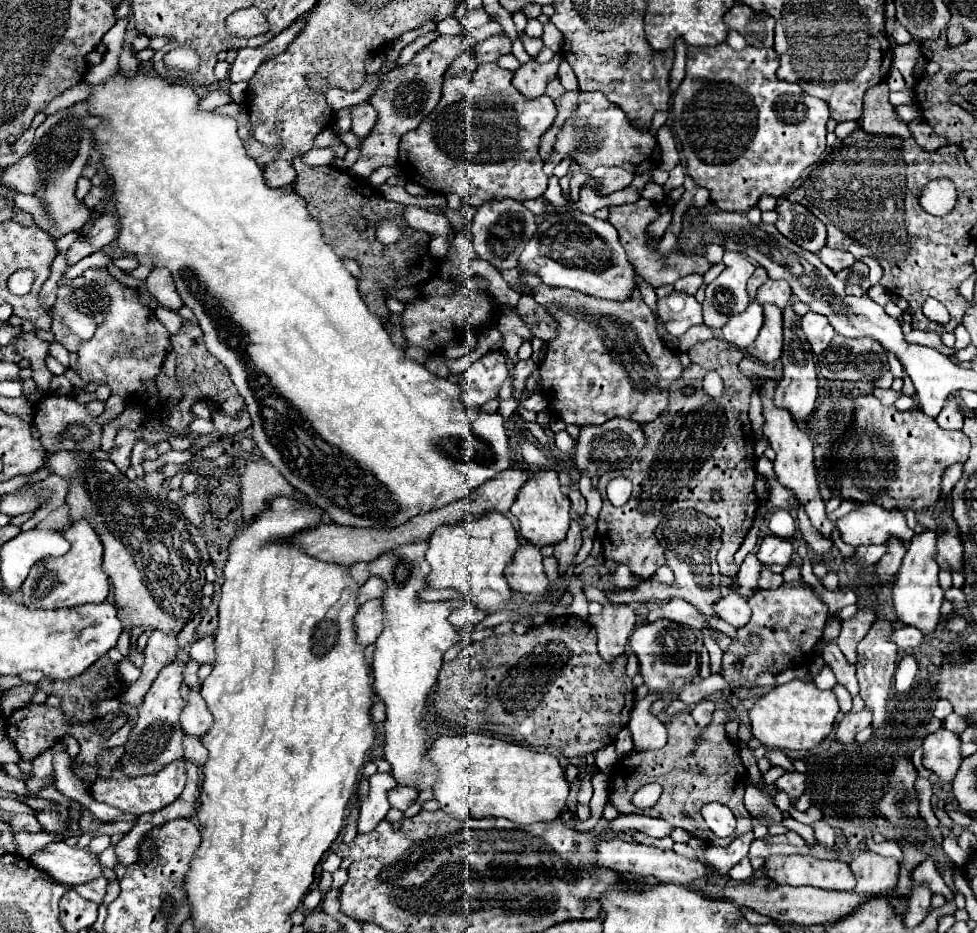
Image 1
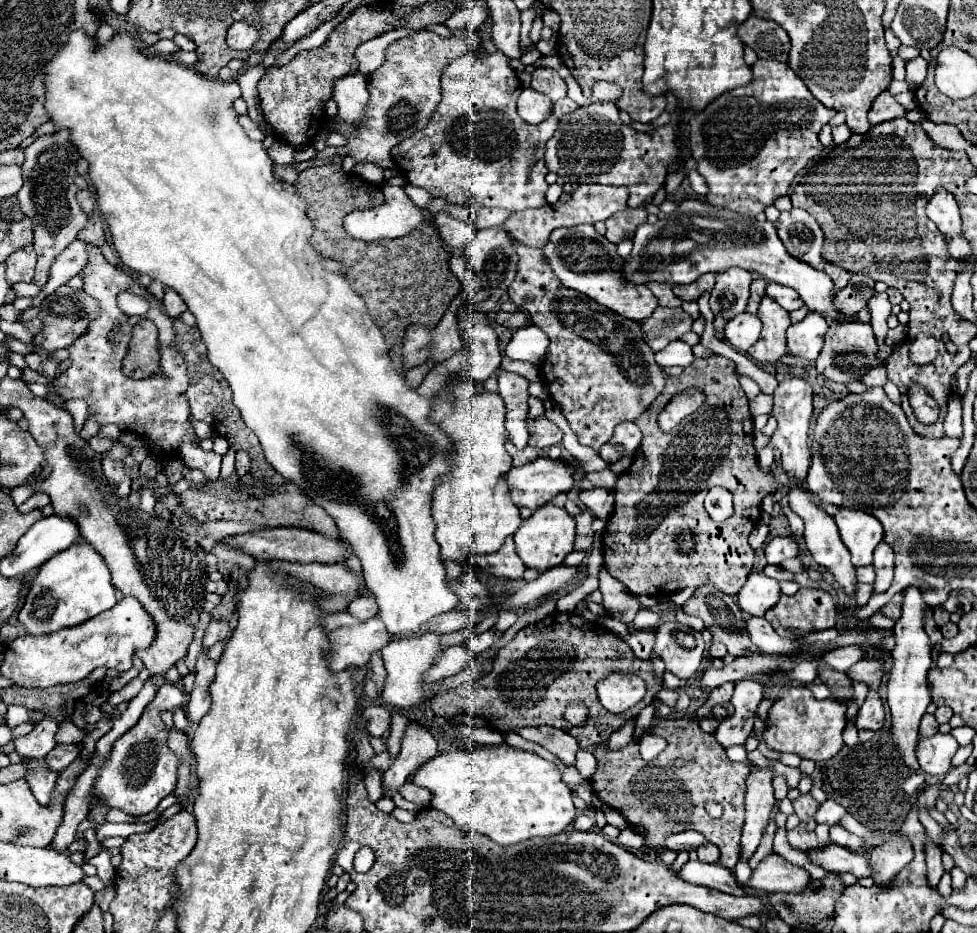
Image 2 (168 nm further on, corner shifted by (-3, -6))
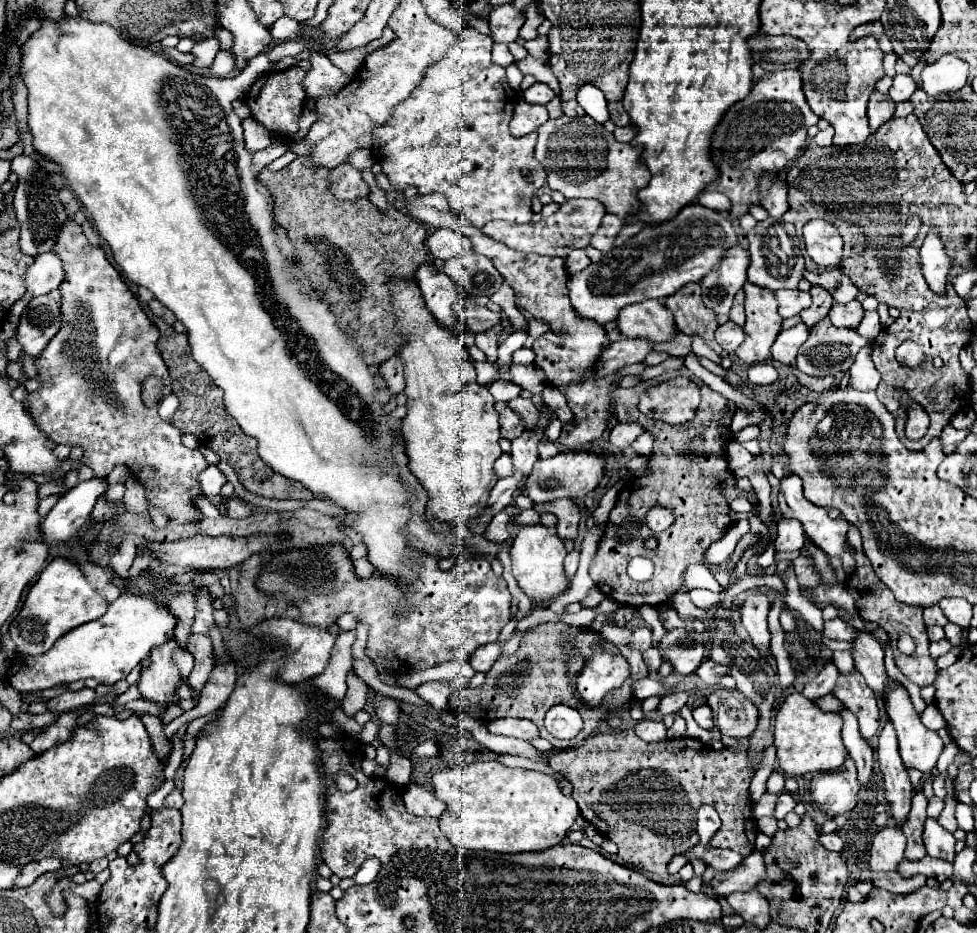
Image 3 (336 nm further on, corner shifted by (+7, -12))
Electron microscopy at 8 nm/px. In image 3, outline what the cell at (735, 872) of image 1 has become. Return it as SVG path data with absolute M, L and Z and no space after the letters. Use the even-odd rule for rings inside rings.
M702 830L702 840L698 846L694 846L692 850L686 852L686 856L696 856L696 858L702 858L708 866L712 866L714 870L718 872L724 872L724 870L734 870L744 858L738 854L738 852L732 852L732 850L716 850L712 848L708 842L710 842L710 836L712 834L706 834Z

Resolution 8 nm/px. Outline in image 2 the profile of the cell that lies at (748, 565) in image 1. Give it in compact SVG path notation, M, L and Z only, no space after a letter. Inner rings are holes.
M752 572L748 574L746 584L736 596L742 612L750 616L764 616L766 610L770 610L778 602L780 586L776 580L764 576L762 572Z

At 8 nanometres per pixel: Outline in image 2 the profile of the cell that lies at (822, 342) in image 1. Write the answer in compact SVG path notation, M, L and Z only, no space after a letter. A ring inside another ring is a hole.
M810 312L802 322L788 328L788 352L806 360L816 360L824 346L828 326L824 316Z

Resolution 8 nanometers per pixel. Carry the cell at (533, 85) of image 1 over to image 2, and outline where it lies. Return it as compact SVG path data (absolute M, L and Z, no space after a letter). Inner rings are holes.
M530 86L524 88L518 96L518 114L528 124L542 122L552 112L552 102L548 96L532 90Z

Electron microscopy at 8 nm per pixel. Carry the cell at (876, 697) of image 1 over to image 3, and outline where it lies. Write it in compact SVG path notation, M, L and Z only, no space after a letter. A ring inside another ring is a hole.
M824 666L824 668L818 672L818 676L804 686L802 694L804 694L808 700L814 702L814 700L830 694L830 690L834 688L834 682L836 682L836 678L838 678L838 670L836 670L836 668L828 670L828 668L830 668L830 666Z

